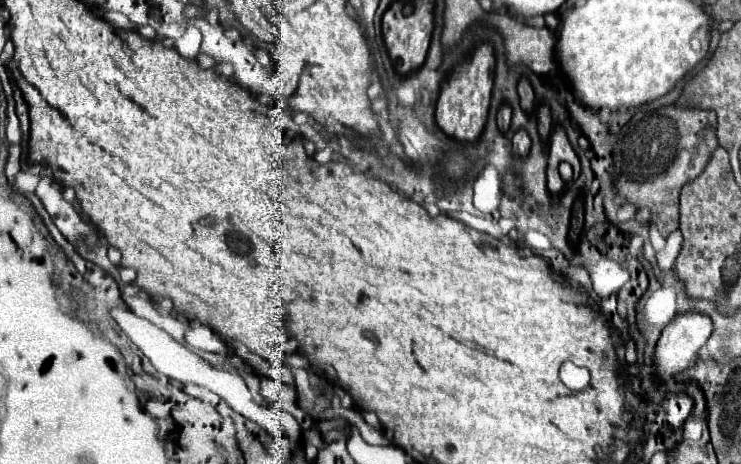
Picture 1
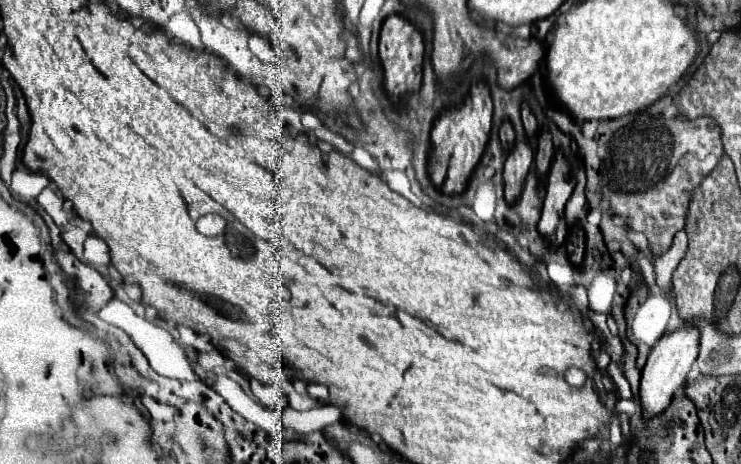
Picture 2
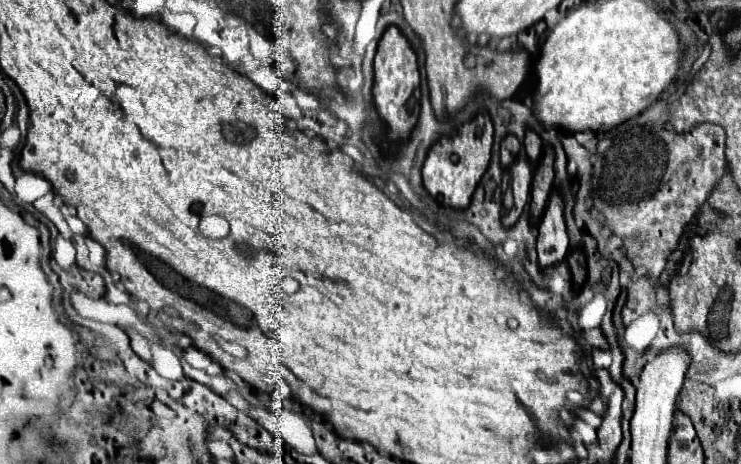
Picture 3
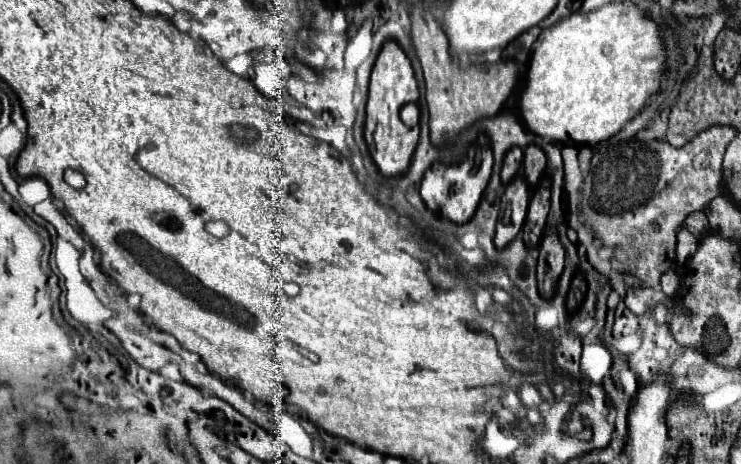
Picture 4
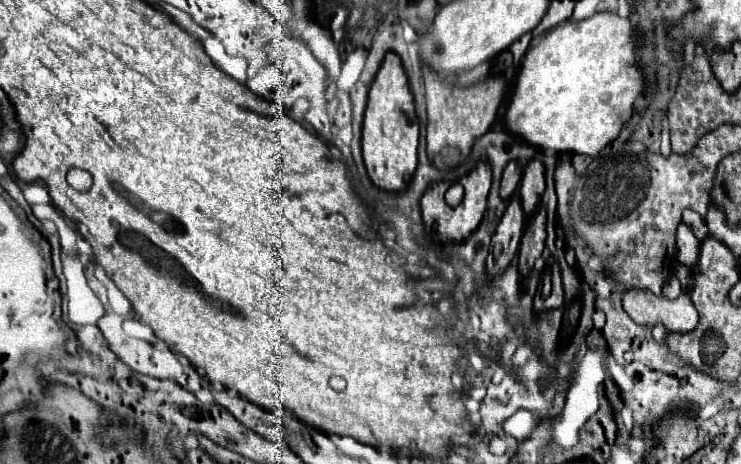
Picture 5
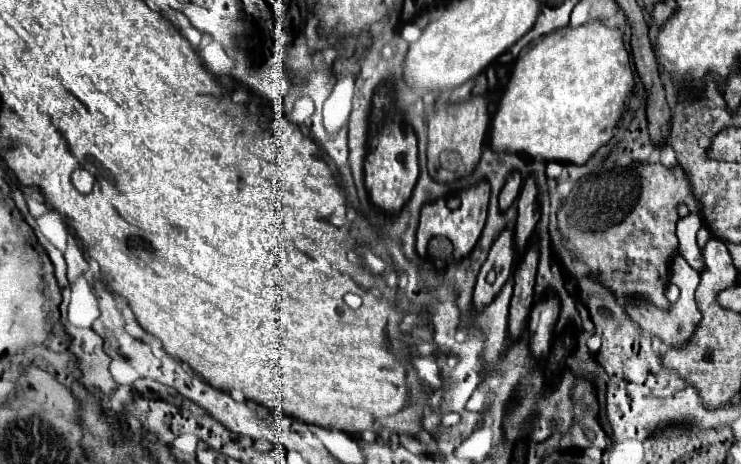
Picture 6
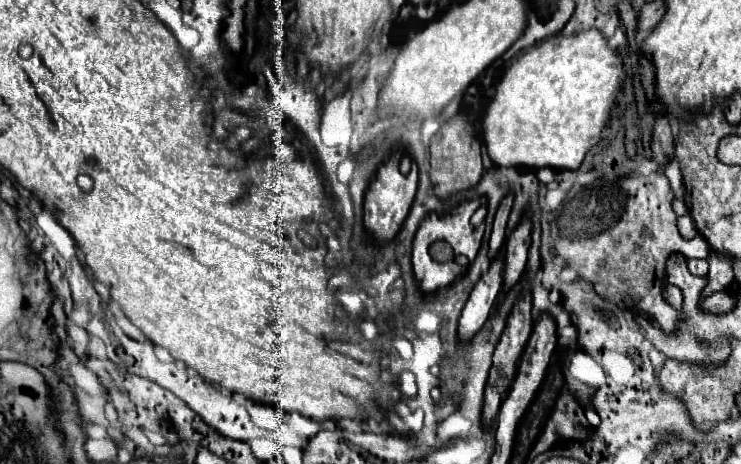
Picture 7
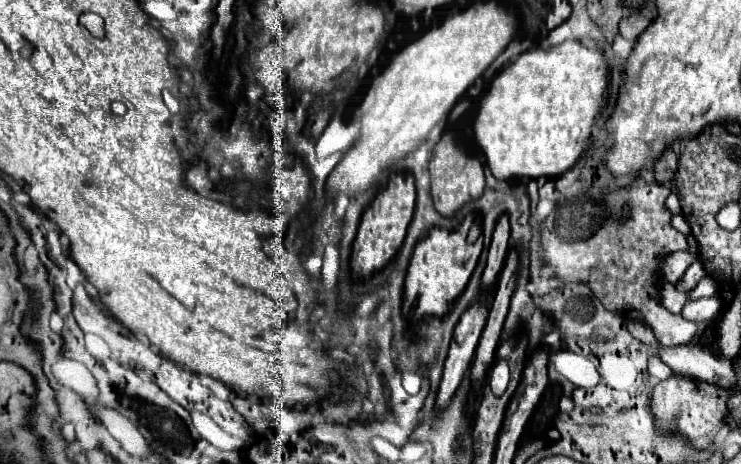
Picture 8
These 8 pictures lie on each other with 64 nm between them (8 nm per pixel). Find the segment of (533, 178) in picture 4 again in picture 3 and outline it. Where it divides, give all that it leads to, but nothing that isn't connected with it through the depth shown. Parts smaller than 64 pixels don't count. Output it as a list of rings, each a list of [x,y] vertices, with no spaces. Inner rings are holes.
[[[528,128],[526,136],[524,136],[524,152],[526,152],[526,156],[530,158],[532,164],[536,164],[536,160],[542,154],[542,140],[540,140],[538,132],[532,130],[532,128]]]

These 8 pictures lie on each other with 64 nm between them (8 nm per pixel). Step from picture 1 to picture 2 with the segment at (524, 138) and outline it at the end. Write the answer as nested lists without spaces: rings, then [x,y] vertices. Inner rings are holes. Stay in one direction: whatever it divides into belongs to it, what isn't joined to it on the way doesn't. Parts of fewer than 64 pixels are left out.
[[[516,140],[514,148],[508,154],[506,166],[504,166],[504,180],[506,180],[506,200],[516,202],[522,190],[522,184],[526,180],[528,170],[534,162],[534,148],[528,140]]]

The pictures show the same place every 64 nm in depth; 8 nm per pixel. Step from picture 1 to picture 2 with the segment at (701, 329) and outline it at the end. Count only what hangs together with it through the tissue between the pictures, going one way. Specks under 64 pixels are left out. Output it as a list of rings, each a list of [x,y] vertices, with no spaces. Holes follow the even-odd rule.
[[[682,324],[678,330],[664,334],[656,346],[652,348],[648,362],[642,370],[642,384],[640,384],[640,396],[642,396],[642,408],[644,408],[644,418],[652,418],[662,414],[672,400],[672,394],[684,384],[692,362],[698,356],[698,346],[700,346],[700,330],[696,324]]]

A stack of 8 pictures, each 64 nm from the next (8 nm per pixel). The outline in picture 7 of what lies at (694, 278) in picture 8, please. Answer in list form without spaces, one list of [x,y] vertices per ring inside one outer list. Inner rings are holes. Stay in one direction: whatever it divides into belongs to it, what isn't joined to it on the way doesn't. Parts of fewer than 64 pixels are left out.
[[[688,258],[687,265],[690,272],[695,276],[705,277],[708,273],[709,266],[706,259]]]

